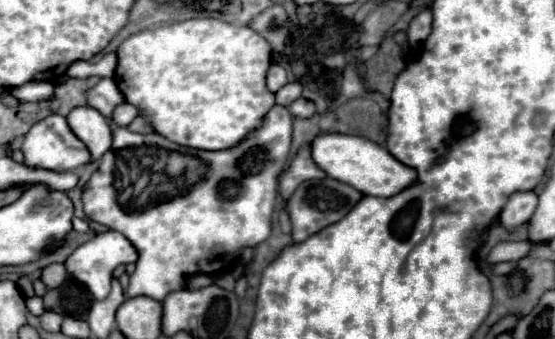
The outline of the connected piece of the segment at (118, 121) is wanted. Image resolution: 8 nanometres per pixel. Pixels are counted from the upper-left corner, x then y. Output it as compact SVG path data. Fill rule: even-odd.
M120 103L116 109L114 109L114 115L112 115L112 123L116 127L126 127L132 123L132 119L138 115L138 109L132 107L130 103Z

